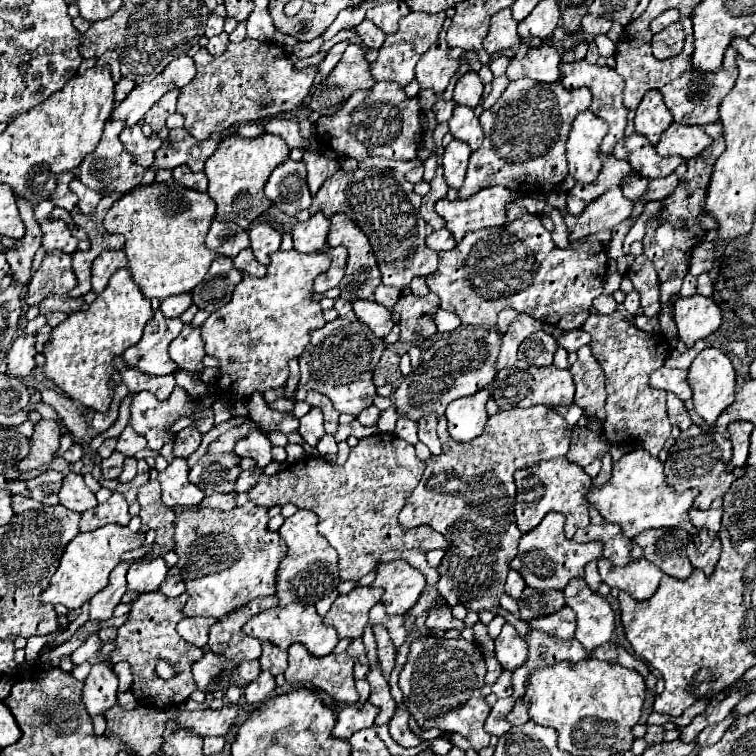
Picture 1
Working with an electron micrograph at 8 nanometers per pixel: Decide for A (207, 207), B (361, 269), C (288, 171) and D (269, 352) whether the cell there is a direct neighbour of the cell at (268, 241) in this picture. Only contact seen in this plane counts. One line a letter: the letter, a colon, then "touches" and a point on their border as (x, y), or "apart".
A: apart
B: apart
C: apart
D: touches (270, 255)

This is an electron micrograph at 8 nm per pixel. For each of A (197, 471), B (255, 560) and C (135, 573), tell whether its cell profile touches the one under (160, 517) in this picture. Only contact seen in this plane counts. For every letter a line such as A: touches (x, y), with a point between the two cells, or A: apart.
A: apart
B: touches (173, 532)
C: touches (151, 559)

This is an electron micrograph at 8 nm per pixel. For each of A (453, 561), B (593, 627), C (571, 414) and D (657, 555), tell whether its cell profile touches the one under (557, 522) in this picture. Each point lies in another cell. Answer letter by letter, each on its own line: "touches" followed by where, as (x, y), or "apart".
A: touches (516, 550)
B: touches (569, 580)
C: apart
D: apart

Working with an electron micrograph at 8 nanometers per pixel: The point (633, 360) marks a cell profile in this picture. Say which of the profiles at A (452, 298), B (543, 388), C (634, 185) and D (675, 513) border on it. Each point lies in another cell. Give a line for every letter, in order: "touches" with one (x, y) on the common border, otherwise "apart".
A: touches (584, 320)
B: apart
C: apart
D: touches (649, 452)

